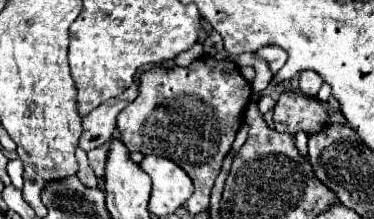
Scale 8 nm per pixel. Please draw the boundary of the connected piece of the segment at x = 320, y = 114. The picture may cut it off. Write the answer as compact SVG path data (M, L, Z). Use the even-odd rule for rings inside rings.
M283 92L273 110L273 122L277 132L295 136L299 130L305 134L319 134L327 122L327 108L317 100L299 92Z

